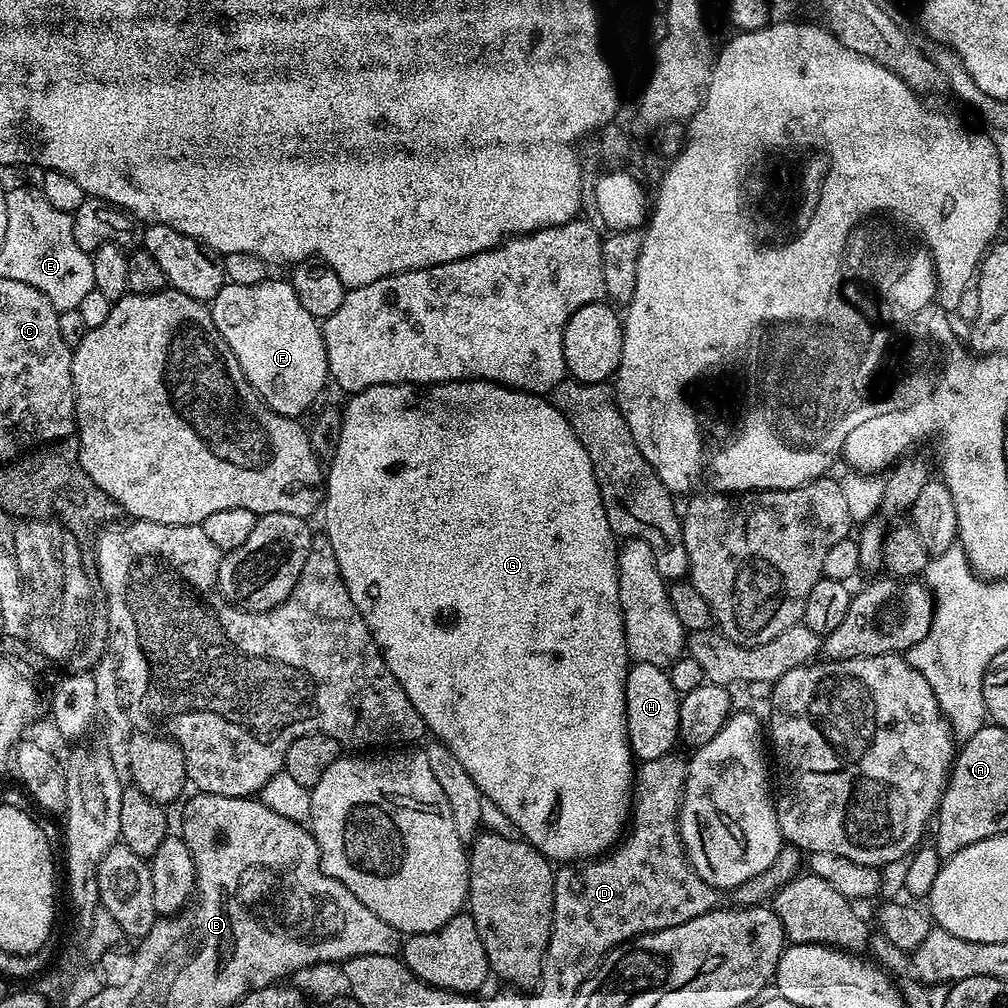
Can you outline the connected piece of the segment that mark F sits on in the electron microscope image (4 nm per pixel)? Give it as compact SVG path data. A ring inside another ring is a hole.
M271 279L262 281L258 286L238 286L237 284L225 283L224 289L211 300L210 311L218 334L222 334L222 338L226 342L226 346L230 346L234 358L238 358L238 362L242 366L242 374L246 374L250 386L254 386L256 393L278 414L293 418L303 417L303 412L319 398L320 391L324 388L324 383L327 385L330 377L328 374L328 359L326 358L326 346L324 345L324 334L321 325L310 314L310 310L305 310L302 302L298 302L298 294L294 294L291 283L289 281L276 281Z

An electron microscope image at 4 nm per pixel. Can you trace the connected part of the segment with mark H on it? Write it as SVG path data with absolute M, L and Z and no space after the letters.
M633 663L628 669L626 684L626 722L628 744L633 757L643 762L662 758L673 751L680 740L679 708L681 693L674 690L667 671L653 664Z

